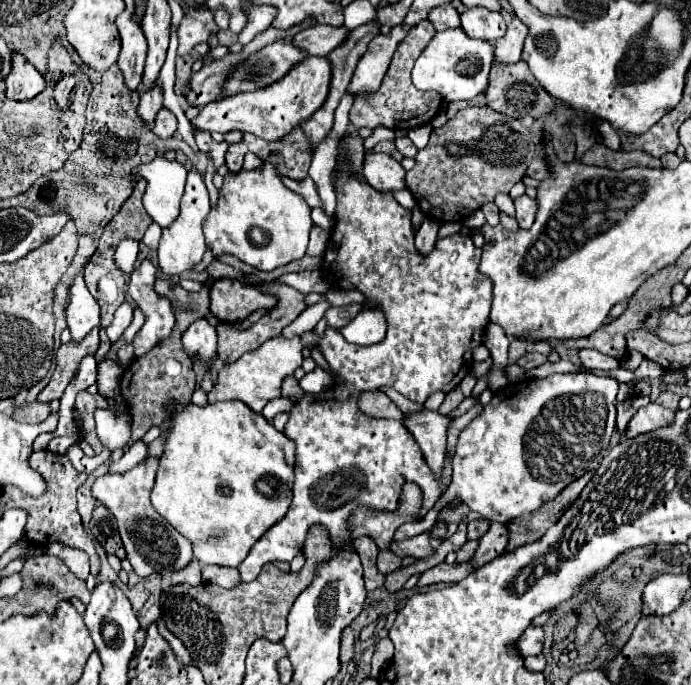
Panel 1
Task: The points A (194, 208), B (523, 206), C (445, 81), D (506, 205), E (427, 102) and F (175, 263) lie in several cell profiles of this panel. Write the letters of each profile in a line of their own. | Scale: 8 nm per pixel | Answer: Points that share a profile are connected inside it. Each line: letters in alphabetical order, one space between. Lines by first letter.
A F
B
C
D
E

